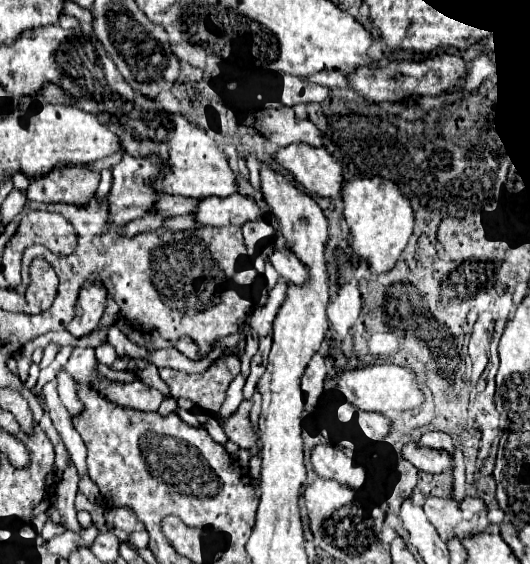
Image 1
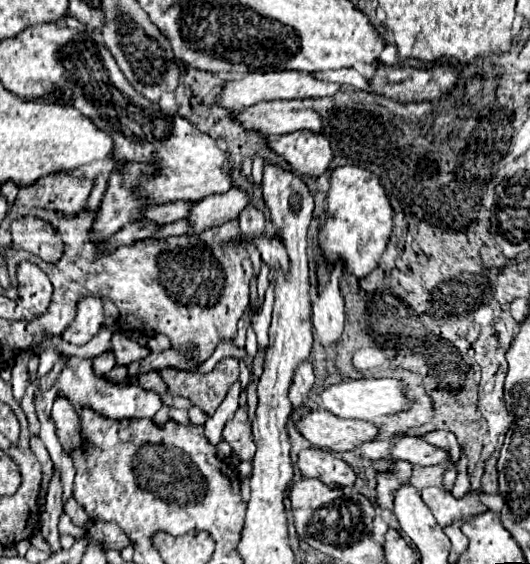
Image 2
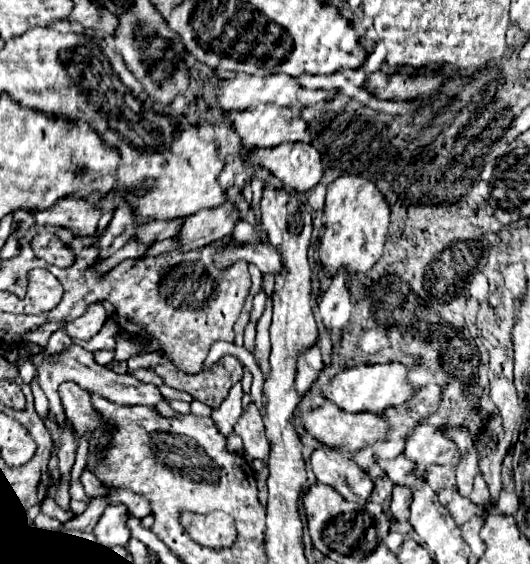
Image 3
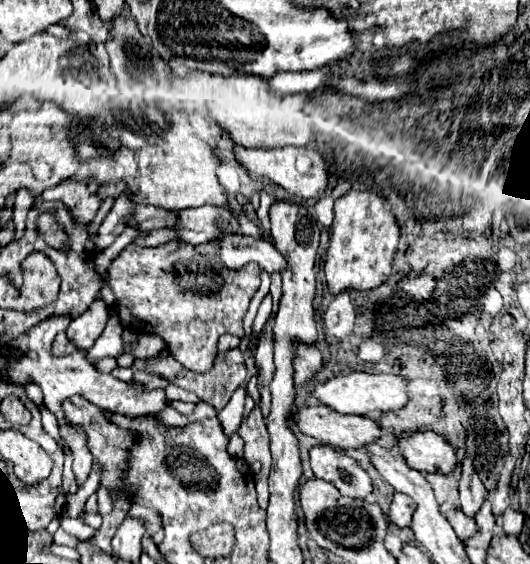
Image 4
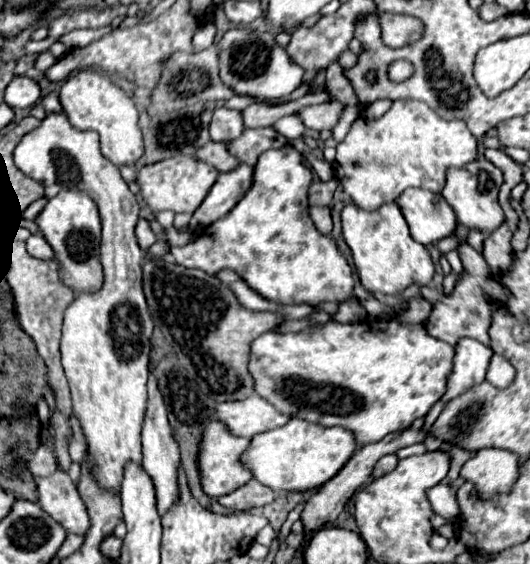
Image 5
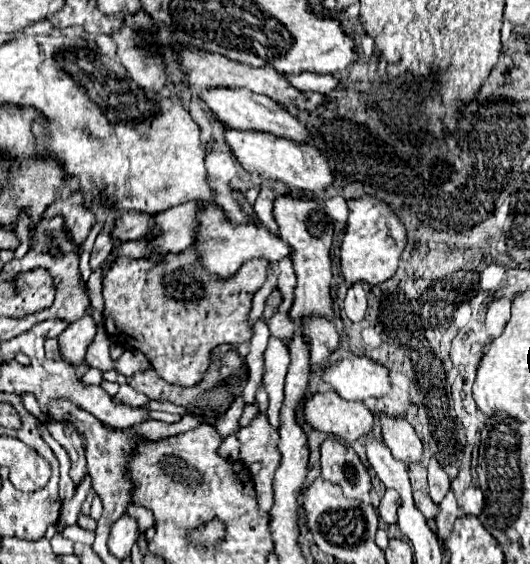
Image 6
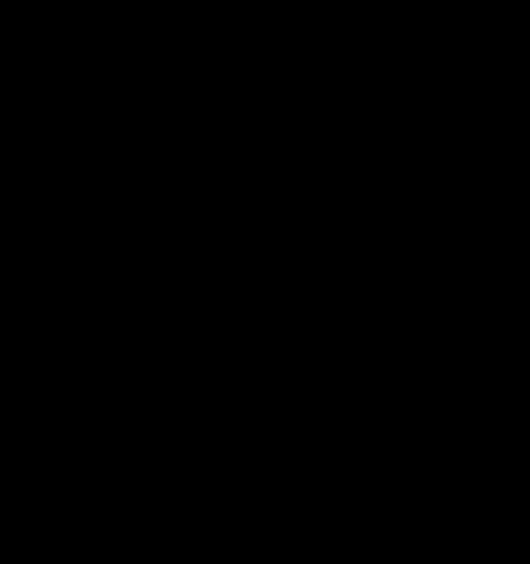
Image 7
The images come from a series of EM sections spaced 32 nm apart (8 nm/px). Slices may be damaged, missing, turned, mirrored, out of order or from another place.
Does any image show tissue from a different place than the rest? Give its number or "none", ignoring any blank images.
5

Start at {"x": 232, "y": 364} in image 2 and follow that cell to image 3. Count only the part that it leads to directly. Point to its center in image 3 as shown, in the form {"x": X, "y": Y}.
{"x": 211, "y": 388}

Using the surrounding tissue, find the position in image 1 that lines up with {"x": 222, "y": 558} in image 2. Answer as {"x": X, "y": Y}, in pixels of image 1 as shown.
{"x": 234, "y": 555}

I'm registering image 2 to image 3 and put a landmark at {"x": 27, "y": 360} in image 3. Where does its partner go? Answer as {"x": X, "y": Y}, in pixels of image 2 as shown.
{"x": 20, "y": 378}

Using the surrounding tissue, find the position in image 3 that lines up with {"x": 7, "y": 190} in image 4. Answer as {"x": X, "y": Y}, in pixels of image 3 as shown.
{"x": 2, "y": 215}

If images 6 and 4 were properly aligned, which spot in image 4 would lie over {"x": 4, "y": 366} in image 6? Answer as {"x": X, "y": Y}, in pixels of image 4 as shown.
{"x": 13, "y": 362}

